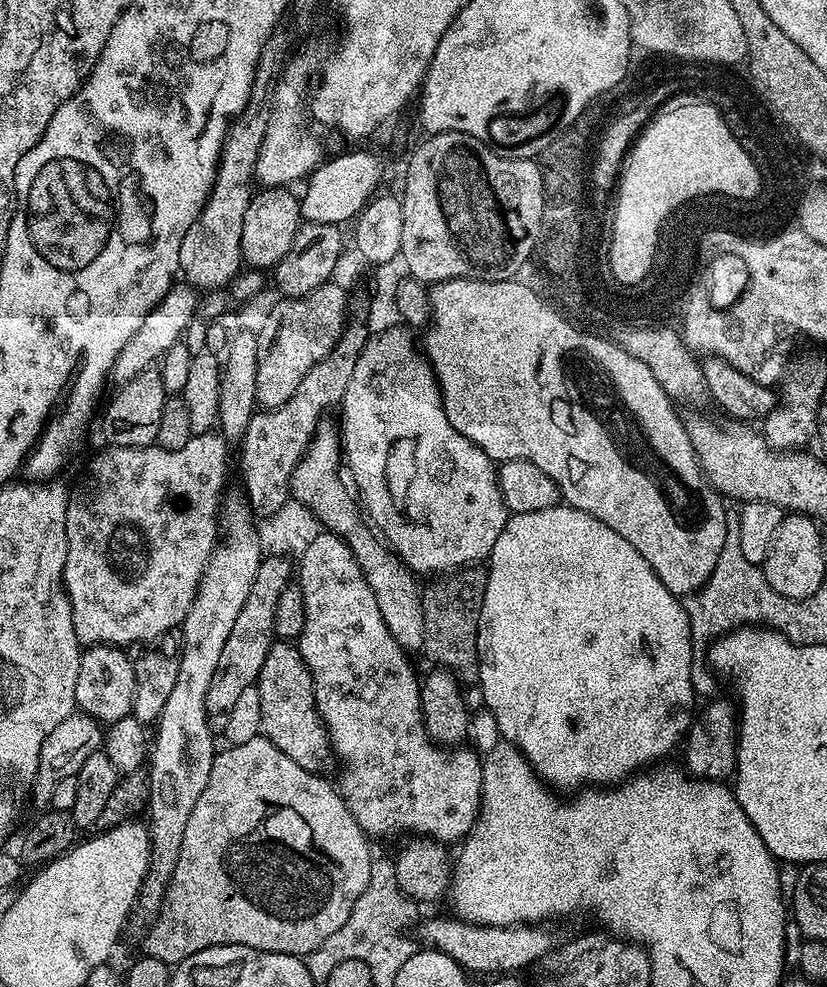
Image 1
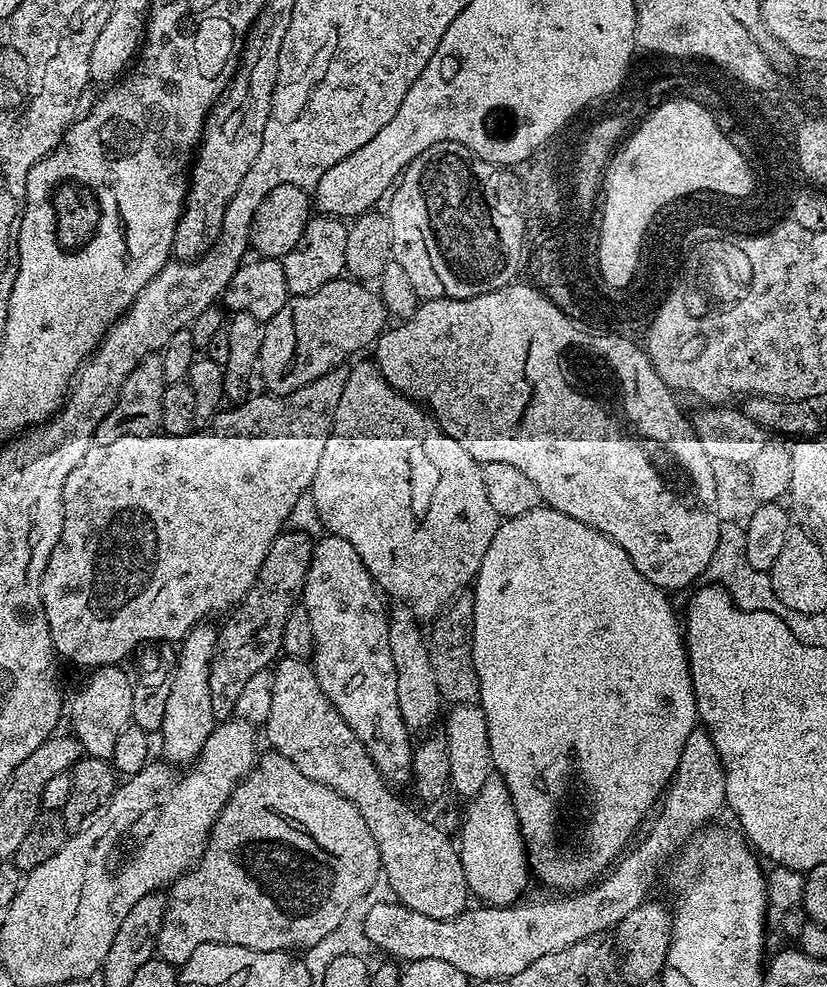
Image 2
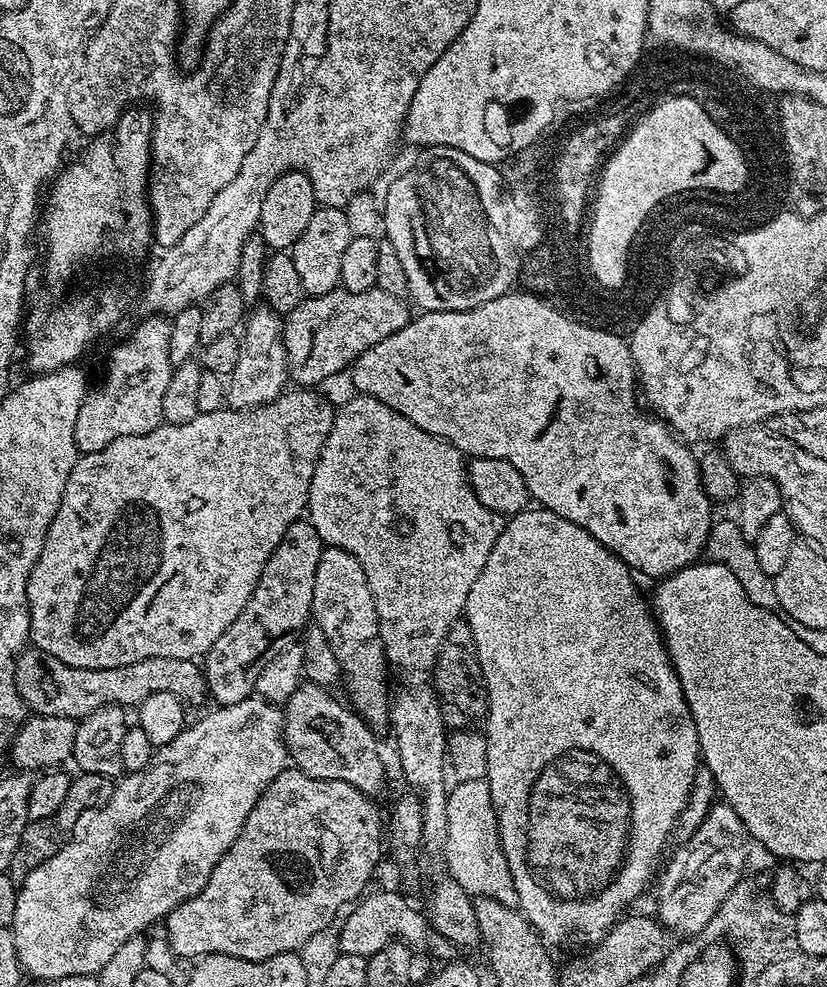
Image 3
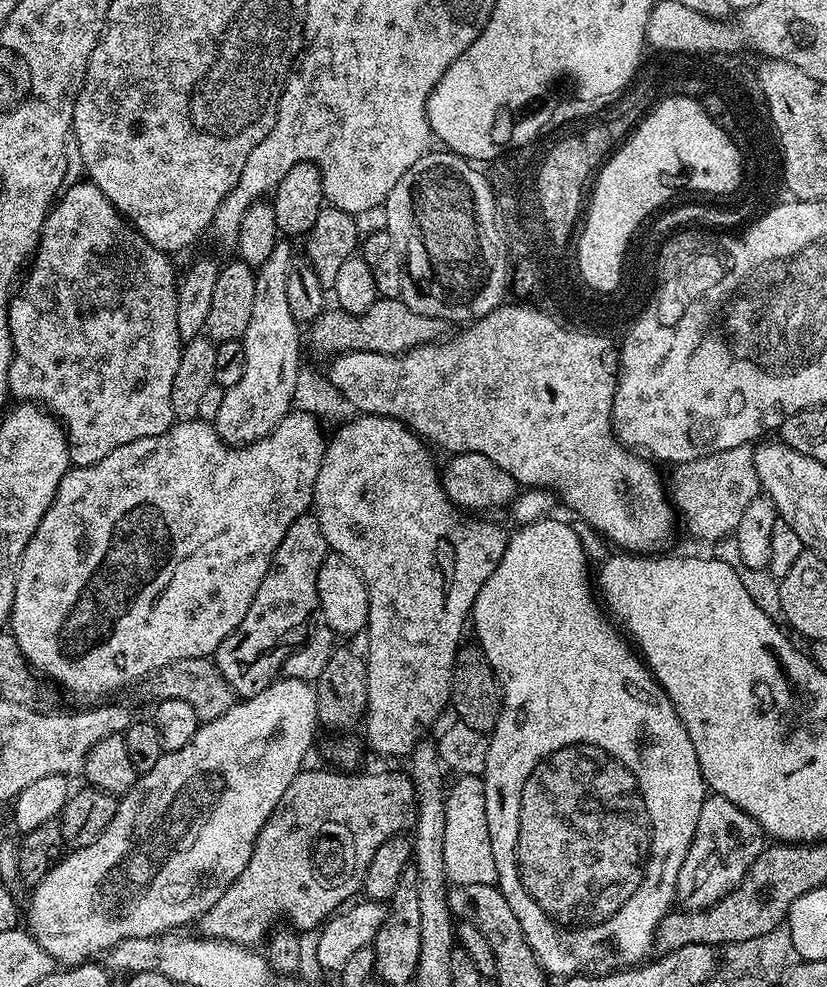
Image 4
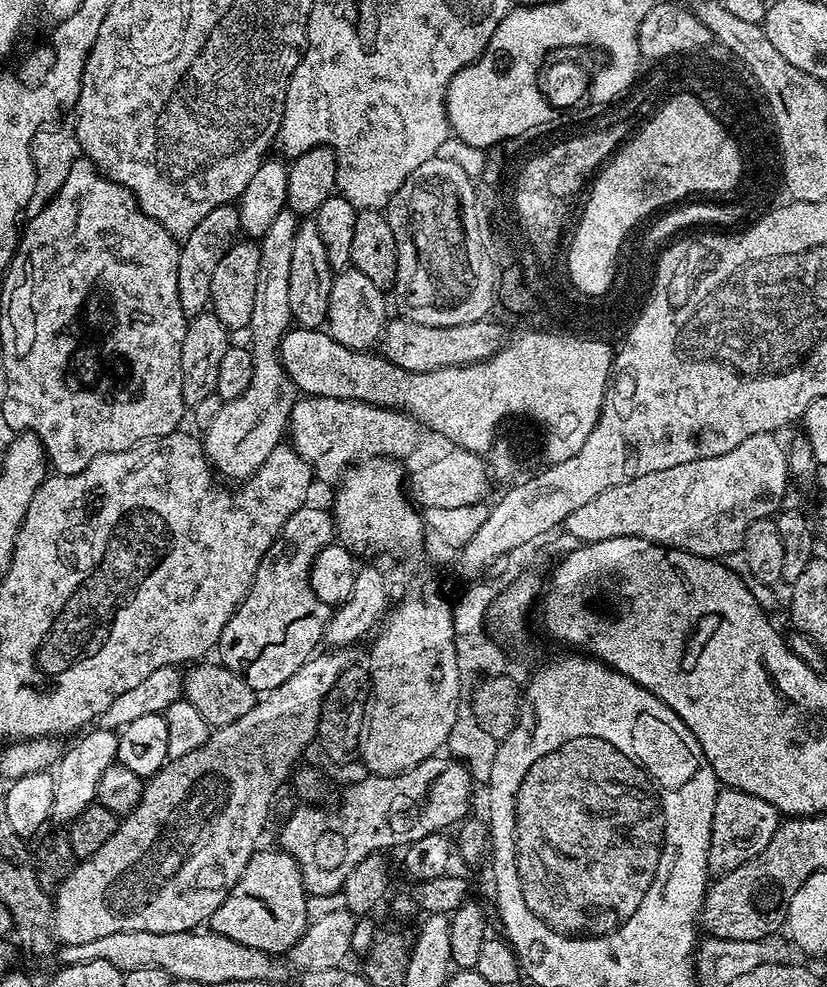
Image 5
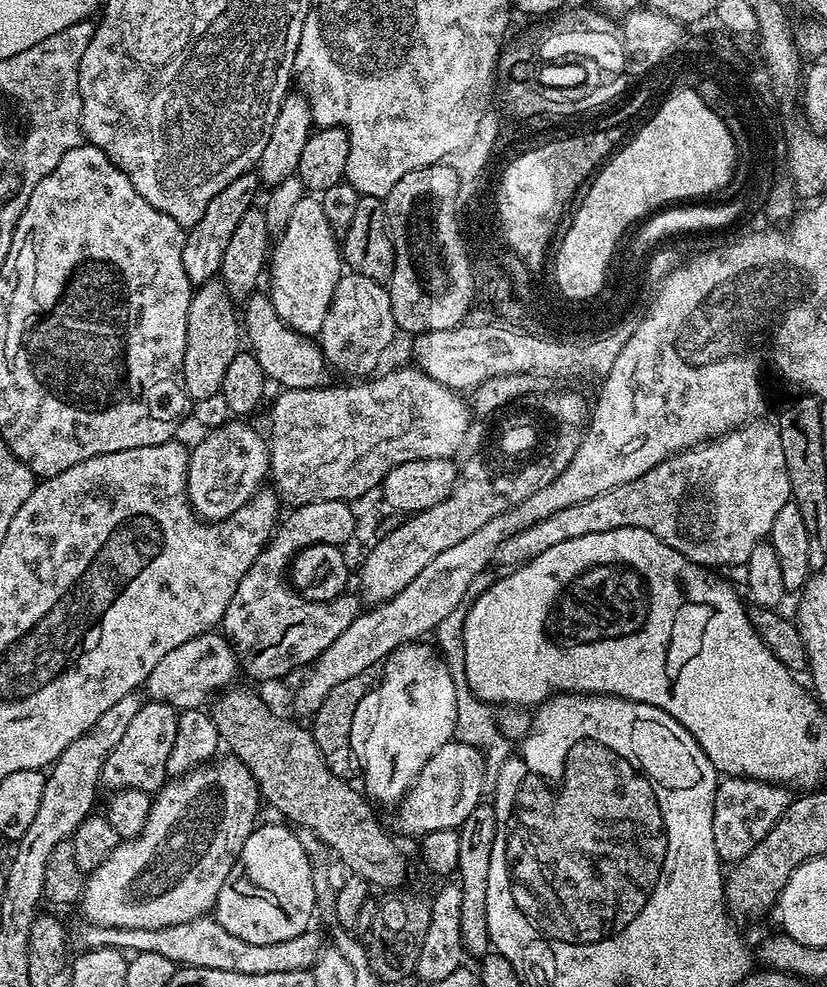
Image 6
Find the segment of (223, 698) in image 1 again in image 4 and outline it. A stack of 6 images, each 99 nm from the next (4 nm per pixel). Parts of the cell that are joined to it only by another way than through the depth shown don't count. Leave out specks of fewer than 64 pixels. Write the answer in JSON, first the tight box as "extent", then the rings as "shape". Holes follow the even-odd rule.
{"extent":[214,514,329,698],"shape":[[[305,514],[290,522],[290,530],[286,530],[286,538],[278,542],[278,550],[274,550],[274,558],[270,562],[270,570],[266,570],[266,578],[262,578],[262,586],[258,586],[258,594],[254,594],[254,602],[250,602],[250,610],[246,610],[246,618],[238,622],[235,630],[220,643],[214,653],[217,669],[237,697],[247,698],[254,694],[262,694],[262,690],[266,690],[266,686],[270,686],[272,681],[277,679],[288,653],[304,643],[310,628],[308,619],[312,615],[314,617],[317,615],[320,606],[318,570],[329,555],[328,543],[315,515]]]}

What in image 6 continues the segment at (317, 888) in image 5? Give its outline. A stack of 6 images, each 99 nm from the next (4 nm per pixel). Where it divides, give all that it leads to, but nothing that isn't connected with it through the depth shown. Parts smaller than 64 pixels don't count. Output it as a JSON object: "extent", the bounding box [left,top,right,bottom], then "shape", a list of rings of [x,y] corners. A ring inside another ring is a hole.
{"extent":[396,742,484,838],"shape":[[[450,742],[438,750],[422,766],[415,782],[399,801],[396,824],[404,836],[423,838],[428,832],[458,829],[470,812],[482,803],[484,792],[484,760],[481,749]]]}

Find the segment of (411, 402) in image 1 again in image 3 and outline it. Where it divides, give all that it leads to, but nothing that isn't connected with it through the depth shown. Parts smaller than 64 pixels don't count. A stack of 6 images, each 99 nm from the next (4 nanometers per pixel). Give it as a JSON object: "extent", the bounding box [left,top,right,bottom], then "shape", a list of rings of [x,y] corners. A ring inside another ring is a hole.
{"extent":[306,394,506,672],"shape":[[[363,394],[353,395],[353,400],[344,404],[344,409],[335,413],[332,429],[322,446],[322,454],[318,458],[318,466],[314,470],[314,478],[310,482],[310,494],[308,495],[308,507],[306,519],[318,530],[318,538],[323,540],[329,548],[344,548],[362,566],[366,574],[366,582],[370,586],[370,594],[374,598],[374,606],[378,610],[380,619],[380,637],[384,643],[384,653],[389,665],[393,669],[405,668],[408,672],[424,672],[432,670],[439,658],[440,648],[443,646],[447,635],[463,617],[466,598],[470,594],[470,586],[482,574],[482,566],[486,566],[486,558],[490,558],[490,550],[494,550],[494,542],[498,542],[498,534],[502,534],[506,523],[505,517],[494,514],[494,510],[486,510],[482,502],[474,494],[474,490],[468,481],[468,470],[465,457],[452,444],[437,436],[426,434],[414,422],[402,418],[390,406],[378,402],[378,398],[370,398]]]}

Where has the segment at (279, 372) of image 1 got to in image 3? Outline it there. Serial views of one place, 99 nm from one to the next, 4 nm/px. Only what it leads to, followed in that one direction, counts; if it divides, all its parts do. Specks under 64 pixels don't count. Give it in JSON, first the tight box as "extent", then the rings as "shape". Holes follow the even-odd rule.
{"extent":[283,286,410,386],"shape":[[[343,286],[330,294],[309,296],[283,317],[288,374],[300,386],[320,386],[323,380],[351,369],[352,363],[370,346],[398,334],[410,322],[407,303],[374,287],[365,292],[347,292]]]}

